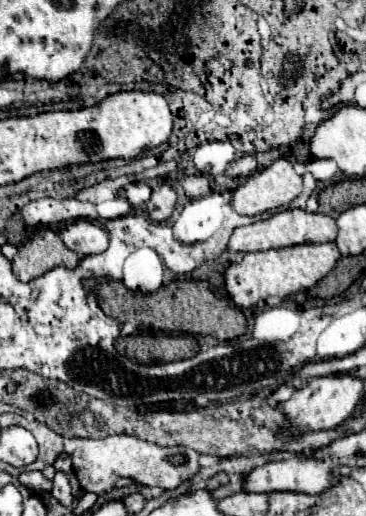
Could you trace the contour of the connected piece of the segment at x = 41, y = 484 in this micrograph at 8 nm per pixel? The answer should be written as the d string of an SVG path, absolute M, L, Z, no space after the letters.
M40 471L22 473L18 479L20 479L20 483L22 483L24 487L28 487L30 491L50 491L50 489L52 489L52 481L46 479Z

